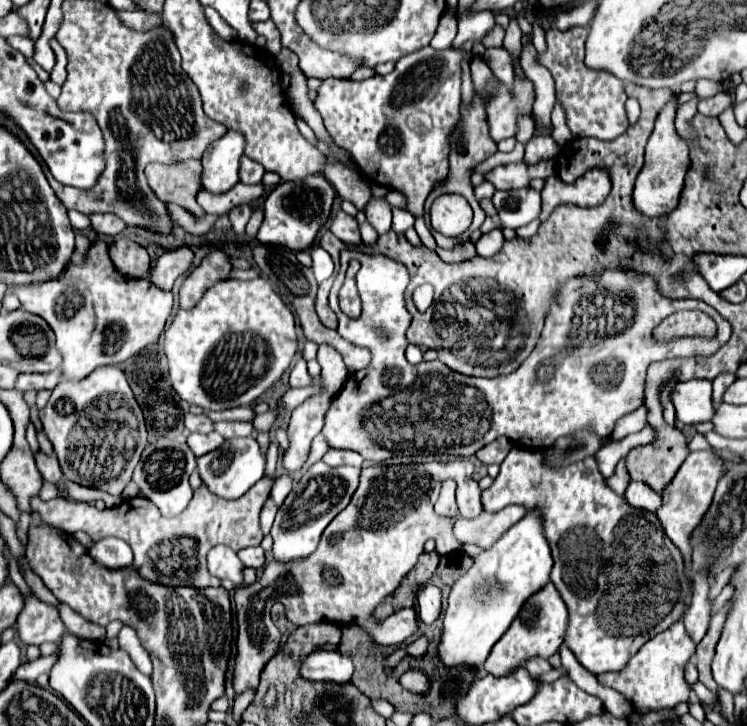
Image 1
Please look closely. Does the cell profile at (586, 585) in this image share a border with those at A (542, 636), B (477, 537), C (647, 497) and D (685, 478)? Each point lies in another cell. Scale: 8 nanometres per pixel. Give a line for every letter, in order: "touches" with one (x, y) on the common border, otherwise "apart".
A: touches (565, 605)
B: touches (521, 504)
C: touches (637, 506)
D: touches (675, 547)

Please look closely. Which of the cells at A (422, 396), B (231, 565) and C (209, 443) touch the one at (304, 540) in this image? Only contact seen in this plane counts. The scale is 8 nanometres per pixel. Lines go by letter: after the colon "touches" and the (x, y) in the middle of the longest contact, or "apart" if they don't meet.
A: touches (340, 465)
B: apart
C: apart

